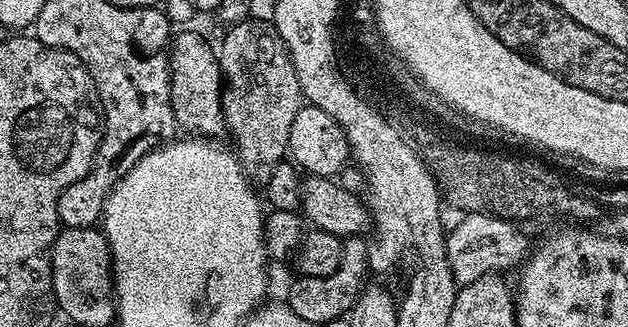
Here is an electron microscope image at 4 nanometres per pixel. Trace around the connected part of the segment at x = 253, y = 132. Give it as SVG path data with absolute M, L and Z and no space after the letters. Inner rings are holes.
M248 18L240 24L226 29L223 41L217 44L219 71L223 73L223 122L229 129L229 136L235 139L234 151L239 157L239 165L252 185L266 185L269 174L277 165L284 163L289 152L289 130L293 130L293 118L297 118L304 103L303 91L297 82L293 62L287 47L281 42L274 23Z

